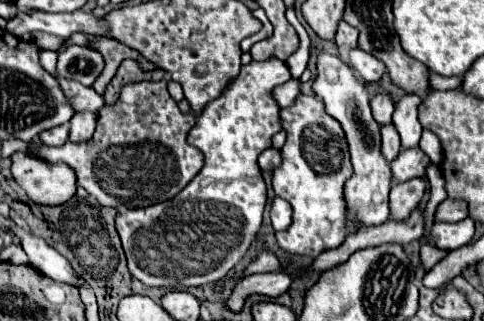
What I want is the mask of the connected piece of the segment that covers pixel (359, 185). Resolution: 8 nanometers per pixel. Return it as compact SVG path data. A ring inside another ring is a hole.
M321 53L317 57L317 77L313 81L313 91L323 99L327 115L331 115L345 131L345 139L351 153L353 175L345 183L347 209L353 219L361 225L381 225L391 219L389 213L389 189L391 189L391 167L381 155L381 135L379 123L371 115L369 93L365 83L355 75L355 71L335 55Z

